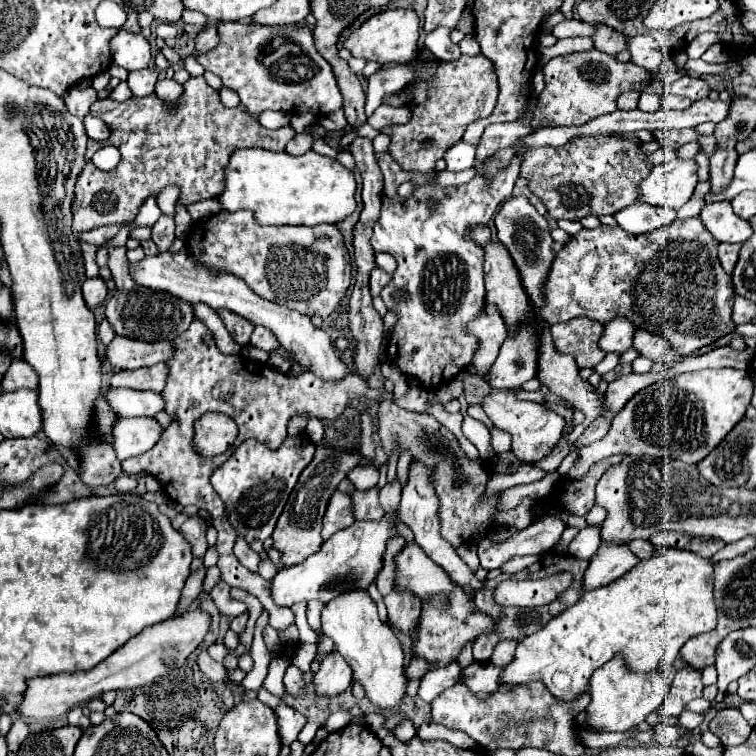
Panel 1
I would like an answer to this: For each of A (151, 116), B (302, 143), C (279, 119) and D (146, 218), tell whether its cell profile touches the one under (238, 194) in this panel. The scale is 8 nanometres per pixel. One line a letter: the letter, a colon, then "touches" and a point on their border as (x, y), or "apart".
A: touches (230, 156)
B: touches (296, 155)
C: apart
D: apart

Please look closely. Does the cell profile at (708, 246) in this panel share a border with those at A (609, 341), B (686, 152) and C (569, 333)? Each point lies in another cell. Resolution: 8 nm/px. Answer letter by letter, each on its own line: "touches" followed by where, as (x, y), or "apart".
A: touches (624, 317)
B: apart
C: touches (577, 317)

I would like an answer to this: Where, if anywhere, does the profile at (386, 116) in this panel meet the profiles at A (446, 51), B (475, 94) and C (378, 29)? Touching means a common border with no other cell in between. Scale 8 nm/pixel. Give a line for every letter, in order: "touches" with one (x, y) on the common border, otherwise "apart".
A: apart
B: touches (400, 124)
C: apart

